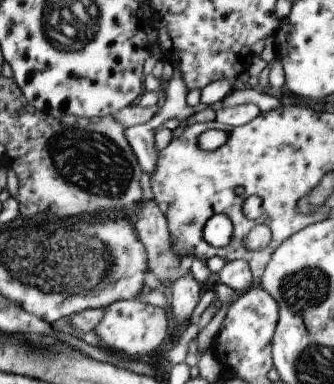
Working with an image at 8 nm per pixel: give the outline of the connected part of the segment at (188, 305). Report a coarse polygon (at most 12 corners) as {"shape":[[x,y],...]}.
{"shape":[[191,272],[170,288],[178,324],[189,323],[203,287]]}

